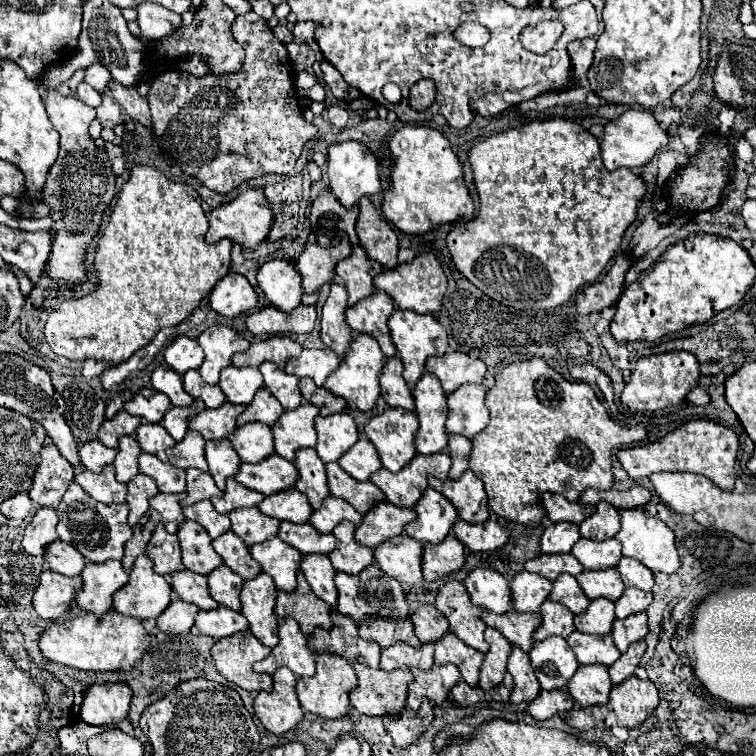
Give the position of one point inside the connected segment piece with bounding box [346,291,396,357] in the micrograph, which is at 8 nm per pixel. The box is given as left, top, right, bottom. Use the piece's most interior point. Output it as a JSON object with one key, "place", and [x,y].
{"place":[370,316]}

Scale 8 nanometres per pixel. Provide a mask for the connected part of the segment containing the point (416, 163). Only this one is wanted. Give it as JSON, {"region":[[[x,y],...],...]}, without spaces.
{"region":[[[402,127],[388,139],[392,155],[390,187],[384,193],[382,213],[402,233],[420,235],[438,225],[468,221],[474,217],[474,203],[464,185],[464,173],[446,137],[430,127]]]}

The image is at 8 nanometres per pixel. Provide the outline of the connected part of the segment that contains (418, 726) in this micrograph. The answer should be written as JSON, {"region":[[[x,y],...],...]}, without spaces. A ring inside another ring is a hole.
{"region":[[[424,699],[420,711],[410,711],[404,709],[404,713],[392,717],[384,717],[384,727],[392,735],[396,747],[410,747],[420,739],[422,733],[426,733],[428,725],[432,723],[434,713],[432,713],[432,703]]]}

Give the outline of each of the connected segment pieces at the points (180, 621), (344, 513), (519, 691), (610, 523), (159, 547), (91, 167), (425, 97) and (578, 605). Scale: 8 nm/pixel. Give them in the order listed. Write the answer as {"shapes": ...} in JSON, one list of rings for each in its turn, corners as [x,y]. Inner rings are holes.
{"shapes":[[[[174,599],[166,611],[156,619],[160,631],[168,633],[190,633],[194,625],[194,617],[200,609],[192,603],[186,603],[182,599]]],[[[332,495],[328,499],[324,499],[322,507],[318,511],[314,511],[314,515],[310,517],[310,523],[320,533],[332,533],[332,529],[342,521],[352,521],[354,525],[360,525],[362,515],[344,499],[336,499]]],[[[514,647],[512,655],[508,659],[508,673],[514,677],[514,691],[512,691],[510,703],[514,703],[514,705],[518,705],[522,701],[530,703],[532,699],[538,697],[540,683],[538,683],[538,679],[534,675],[528,653]]],[[[600,501],[596,505],[596,513],[586,517],[586,521],[580,525],[580,535],[584,539],[594,541],[606,541],[612,539],[620,531],[620,511],[606,501]]],[[[160,523],[148,543],[146,555],[154,561],[154,571],[158,575],[170,575],[174,571],[182,571],[186,569],[182,565],[180,559],[180,551],[178,551],[178,537],[170,535],[164,525]]],[[[50,89],[42,101],[52,125],[60,133],[60,155],[48,173],[42,197],[42,201],[52,209],[52,231],[56,231],[46,269],[56,283],[82,283],[86,281],[86,245],[98,233],[102,215],[114,199],[116,175],[112,173],[106,151],[98,151],[94,141],[88,137],[88,127],[96,119],[96,109],[84,105],[74,95],[64,97],[56,89]]],[[[422,79],[422,81],[420,81],[420,93],[418,93],[420,99],[416,101],[416,103],[420,103],[420,107],[414,107],[414,109],[420,109],[420,111],[422,111],[422,109],[426,109],[428,105],[432,105],[434,93],[436,93],[436,91],[434,91],[434,83],[432,83],[430,79]]],[[[568,573],[560,575],[560,577],[554,581],[554,589],[552,589],[552,593],[548,595],[548,599],[556,601],[556,603],[562,603],[562,605],[568,607],[574,615],[584,613],[584,609],[588,609],[588,605],[590,605],[590,599],[584,597],[584,593],[582,593],[582,589],[580,589],[576,577],[572,577],[572,575],[568,575]]]]}

